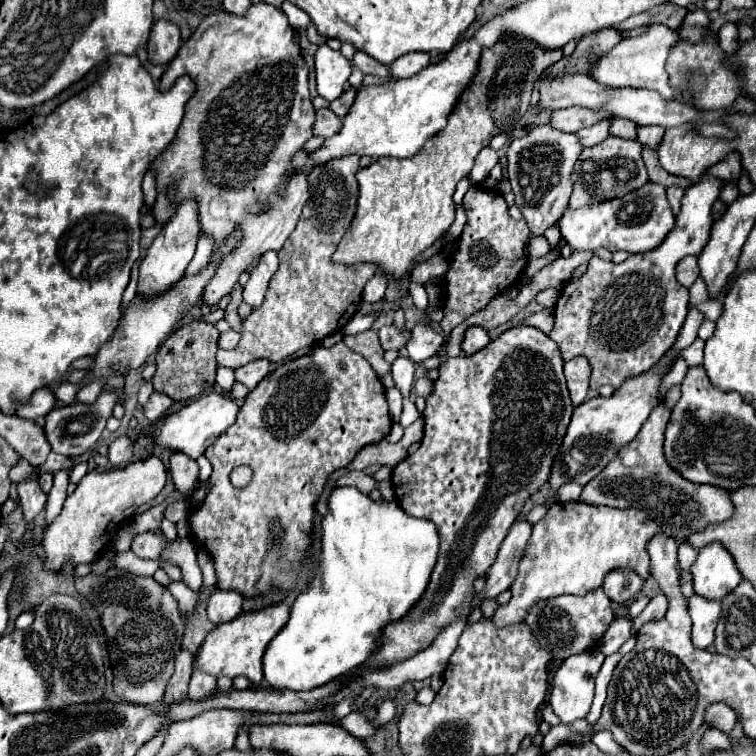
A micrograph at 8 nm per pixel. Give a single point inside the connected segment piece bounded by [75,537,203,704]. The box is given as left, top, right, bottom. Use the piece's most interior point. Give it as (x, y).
(144, 627)

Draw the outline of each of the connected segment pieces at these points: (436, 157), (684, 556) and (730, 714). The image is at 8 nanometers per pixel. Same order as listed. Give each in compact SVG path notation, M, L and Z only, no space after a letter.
M509 40L499 42L491 50L483 50L479 72L473 78L473 82L467 86L467 90L461 94L457 106L453 108L447 126L433 136L423 150L419 150L411 158L379 158L373 160L367 168L361 168L357 172L359 182L359 200L357 210L351 220L351 228L345 232L343 240L339 242L335 254L331 256L333 262L339 264L361 264L369 262L377 266L377 272L393 278L397 284L407 280L409 272L417 266L417 258L433 246L437 238L441 238L449 226L455 220L455 204L453 204L453 192L457 182L467 176L473 168L473 162L477 154L489 146L491 138L501 132L509 132L515 128L515 124L527 114L531 106L531 92L537 76L549 66L561 60L561 50L543 50L533 48L531 44L523 44L521 40Z
M683 542L679 546L679 566L681 566L681 570L689 570L691 564L695 562L695 558L697 558L697 550L691 548L691 544Z
M713 704L713 706L707 708L707 722L713 728L719 728L719 730L723 730L729 736L731 730L735 728L737 716L735 716L735 712L729 706L725 706L725 704Z

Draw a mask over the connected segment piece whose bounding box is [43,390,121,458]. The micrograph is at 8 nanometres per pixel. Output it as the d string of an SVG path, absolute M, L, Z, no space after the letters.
M103 390L101 396L97 398L97 402L91 404L91 406L75 402L71 406L61 406L61 408L55 408L53 412L49 412L47 418L45 418L43 430L45 430L45 436L47 436L49 444L51 444L51 450L57 452L57 454L69 456L69 458L81 456L83 452L87 452L97 442L101 432L105 430L105 422L111 416L111 410L113 410L117 400L121 400L119 394Z

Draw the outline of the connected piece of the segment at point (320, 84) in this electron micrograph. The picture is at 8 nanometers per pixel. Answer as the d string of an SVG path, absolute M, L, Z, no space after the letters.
M323 44L315 52L315 74L319 96L331 102L341 96L343 84L351 76L351 62L339 50Z

